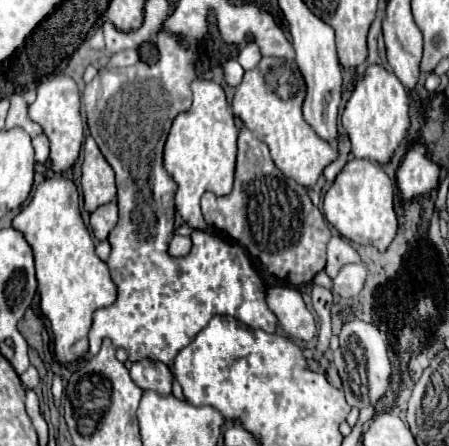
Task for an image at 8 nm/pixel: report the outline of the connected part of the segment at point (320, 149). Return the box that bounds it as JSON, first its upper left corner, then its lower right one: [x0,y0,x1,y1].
[232,58,338,186]

